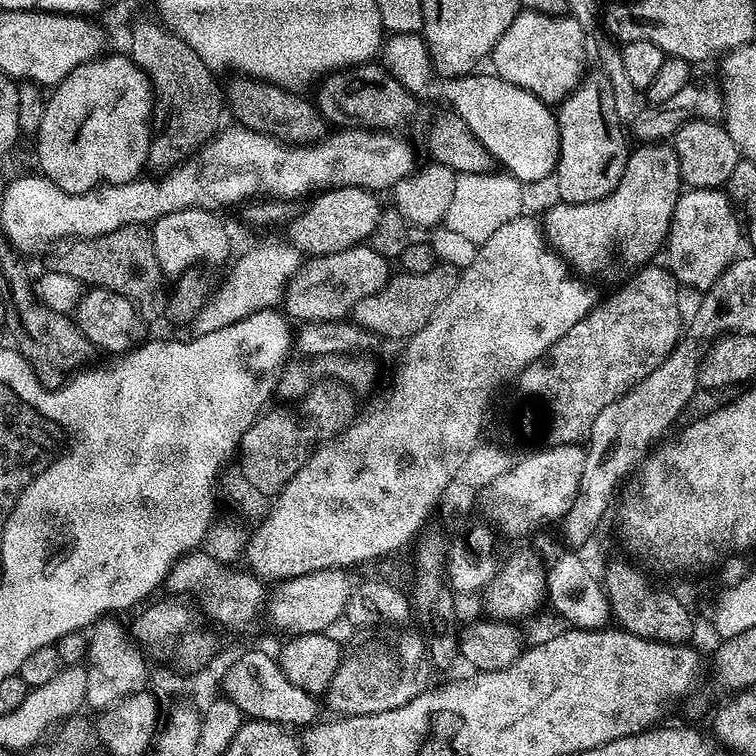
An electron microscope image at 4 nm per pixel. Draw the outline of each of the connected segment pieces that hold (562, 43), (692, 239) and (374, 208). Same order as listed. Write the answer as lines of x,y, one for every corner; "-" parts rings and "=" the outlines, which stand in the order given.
522,10
492,47
490,64
495,74
506,82
532,92
549,106
559,105
586,75
584,28
585,25
570,14
551,16
=
693,188
685,191
676,204
672,215
672,225
668,231
667,241
662,249
662,257
666,263
667,271
676,279
677,285
688,288
697,288
700,294
715,287
724,272
732,265
733,260
741,255
740,240
742,244
742,224
736,217
737,209
728,199
727,191
719,188
=
329,187
327,191
322,196
317,195
306,216
296,222
296,232
300,237
295,238
295,245
309,257
329,256
363,245
378,228
380,204
369,189

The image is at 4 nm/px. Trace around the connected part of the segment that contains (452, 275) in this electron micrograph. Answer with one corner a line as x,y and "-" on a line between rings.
437,263
434,270
426,270
421,276
410,276
407,274
393,275
379,294
366,297
351,312
355,323
368,331
375,332
385,341
400,340
407,341
409,336
418,334
426,322
438,310
438,306
450,294
450,290
456,285
458,268
452,264

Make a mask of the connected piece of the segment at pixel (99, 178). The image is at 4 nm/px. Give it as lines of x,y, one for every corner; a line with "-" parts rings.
106,54
101,58
88,60
86,64
77,69
76,75
65,86
55,87
51,92
53,92
52,98
50,94
45,106
41,129
34,137
37,143
36,160
40,163
39,171
48,177
50,182
56,183
62,190
72,195
82,195
91,188
99,188
103,184
128,183
145,171
153,138
153,89
147,76
131,58
124,54
123,56
107,56

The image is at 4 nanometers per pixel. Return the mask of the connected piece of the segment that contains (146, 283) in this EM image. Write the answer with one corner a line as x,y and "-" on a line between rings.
126,225
113,233
102,234
101,237
89,240
73,239
65,248
68,249
54,264
55,271
70,274
70,278
78,278
81,285
105,288
114,290
114,294
122,294
122,298
131,302
141,320
145,322
161,319
165,315
169,289
164,288
166,277
154,254
147,227

